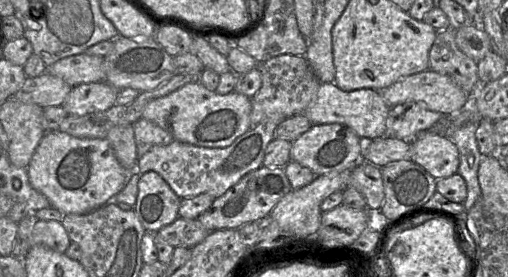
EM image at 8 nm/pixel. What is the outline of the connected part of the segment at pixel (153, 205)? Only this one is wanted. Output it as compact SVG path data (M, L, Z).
M149 171L140 176L133 211L145 231L154 234L179 217L180 201L158 173Z

